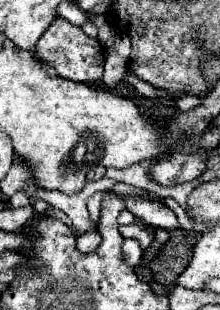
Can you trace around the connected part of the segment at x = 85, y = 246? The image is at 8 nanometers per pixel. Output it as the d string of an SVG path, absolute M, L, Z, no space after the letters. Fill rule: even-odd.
M85 232L77 238L77 248L81 252L93 252L101 242L101 236L97 232Z

